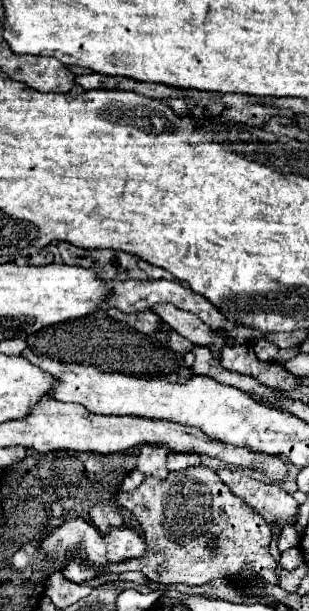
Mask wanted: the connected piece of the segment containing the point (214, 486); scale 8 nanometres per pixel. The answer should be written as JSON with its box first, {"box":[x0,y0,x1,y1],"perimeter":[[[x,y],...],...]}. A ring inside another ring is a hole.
{"box":[110,465,280,585],"perimeter":[[[204,465],[172,471],[166,481],[146,477],[138,489],[118,493],[116,503],[138,519],[146,535],[148,549],[144,557],[112,565],[110,573],[142,571],[156,583],[204,585],[212,579],[230,577],[244,565],[252,565],[254,571],[266,579],[266,583],[280,583],[276,561],[268,553],[270,525],[256,509],[246,505],[246,501],[234,497],[216,471]],[[210,539],[218,539],[214,551],[208,547]]]}

